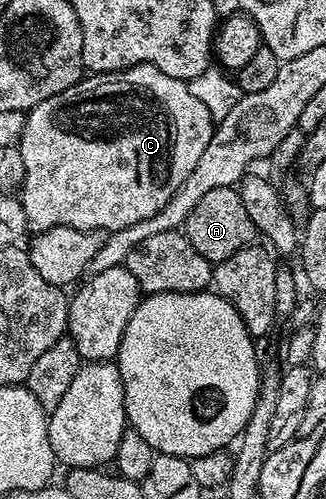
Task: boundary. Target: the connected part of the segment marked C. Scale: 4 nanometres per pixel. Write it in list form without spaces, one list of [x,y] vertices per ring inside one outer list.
[[[131,66],[109,74],[89,73],[87,76],[81,77],[79,82],[66,88],[66,92],[58,92],[58,96],[50,96],[50,100],[42,100],[42,104],[27,111],[22,136],[18,143],[22,152],[22,164],[26,164],[26,176],[23,186],[18,191],[18,197],[26,212],[28,230],[39,232],[59,226],[69,226],[79,230],[111,232],[154,216],[178,192],[178,188],[186,180],[186,176],[190,176],[194,172],[194,164],[198,164],[198,159],[202,157],[202,151],[206,149],[206,144],[210,144],[213,129],[214,119],[206,105],[202,104],[201,100],[198,100],[190,92],[188,83],[178,80],[174,76],[166,76],[166,72],[153,66]]]

